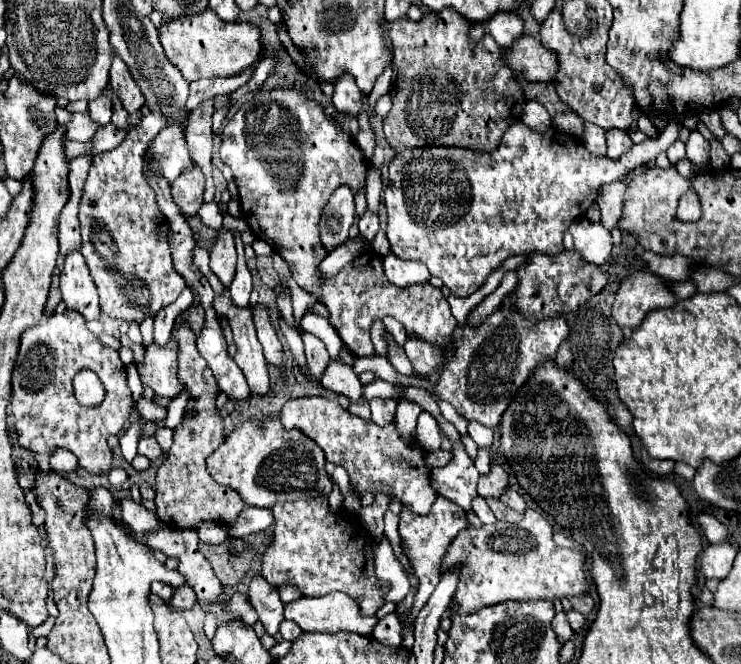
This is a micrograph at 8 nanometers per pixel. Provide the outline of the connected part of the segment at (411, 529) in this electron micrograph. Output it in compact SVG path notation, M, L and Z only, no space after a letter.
M442 496L436 498L434 506L430 508L430 512L426 516L418 516L402 506L398 530L400 530L402 544L406 546L406 554L410 558L410 564L414 566L414 570L420 578L418 594L414 598L414 606L412 606L410 614L418 614L418 610L422 610L422 606L426 604L426 598L430 598L430 594L434 592L434 586L438 584L438 566L440 566L442 556L446 554L446 546L454 540L458 530L462 530L466 526L468 526L468 522L466 522L464 510L456 502L450 502L448 498L442 498Z

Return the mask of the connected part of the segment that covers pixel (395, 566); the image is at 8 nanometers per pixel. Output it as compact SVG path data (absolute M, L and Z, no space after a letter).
M386 536L378 538L374 544L374 572L382 582L390 584L390 592L384 596L386 602L402 602L410 590L410 580L402 562L392 552Z

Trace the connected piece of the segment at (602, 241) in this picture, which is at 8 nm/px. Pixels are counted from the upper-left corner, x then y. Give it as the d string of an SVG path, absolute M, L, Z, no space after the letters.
M583 219L571 222L568 231L574 236L574 250L582 254L582 258L590 264L602 266L612 250L612 236L606 226L600 222L583 226Z

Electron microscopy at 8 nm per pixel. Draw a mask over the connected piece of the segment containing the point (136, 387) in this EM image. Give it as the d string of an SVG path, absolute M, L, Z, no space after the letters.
M134 364L126 366L126 372L128 372L128 386L130 386L132 398L134 398L134 402L136 402L136 400L142 396L142 382L140 382L140 376L138 376L138 370L136 370Z

